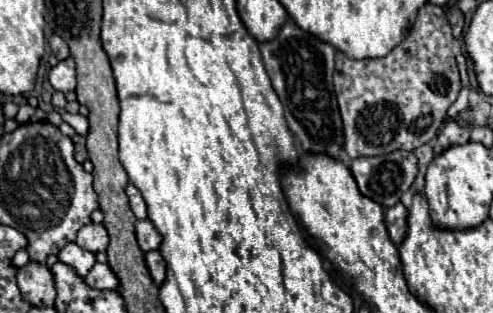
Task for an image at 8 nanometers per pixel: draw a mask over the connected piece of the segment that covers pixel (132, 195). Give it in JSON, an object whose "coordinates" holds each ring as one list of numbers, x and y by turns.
{"coordinates":[[129,183,129,185,127,185,127,195,129,195,129,205,131,205,135,217,137,217,137,219,147,219,147,205,145,205,139,189]]}

